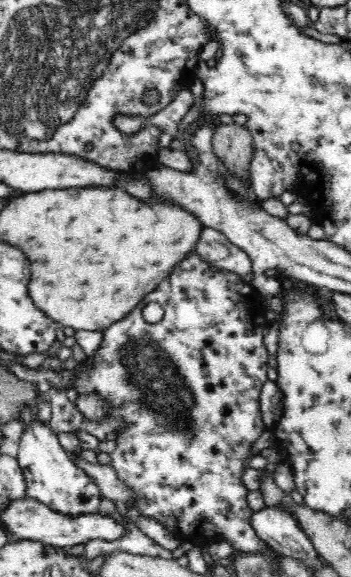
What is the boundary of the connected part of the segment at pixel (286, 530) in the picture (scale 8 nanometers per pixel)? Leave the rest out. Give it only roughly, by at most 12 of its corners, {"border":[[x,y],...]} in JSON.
{"border":[[265,507],[246,522],[283,555],[316,561],[288,512]]}

